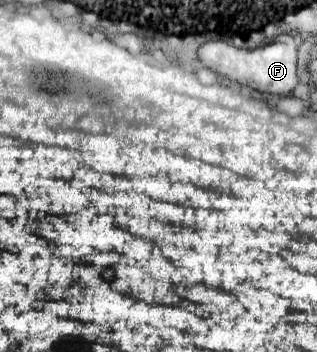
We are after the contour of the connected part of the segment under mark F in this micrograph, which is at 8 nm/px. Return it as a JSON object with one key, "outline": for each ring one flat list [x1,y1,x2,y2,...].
{"outline":[[290,35,276,37,274,43,258,49,236,49,222,41,210,41,204,43,198,51,198,57,204,65,214,69,216,73,238,81,242,85,248,85,262,93,274,93,274,95,290,95,294,87,300,83,298,77,298,41]]}

